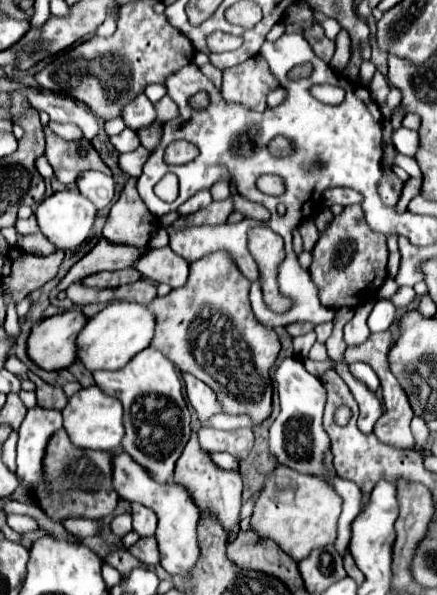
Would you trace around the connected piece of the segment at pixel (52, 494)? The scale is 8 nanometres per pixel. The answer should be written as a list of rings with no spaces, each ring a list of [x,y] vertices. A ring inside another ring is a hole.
[[[64,429],[56,431],[46,447],[44,459],[48,471],[48,485],[34,491],[34,497],[42,503],[44,513],[58,521],[60,517],[86,517],[102,519],[110,515],[118,505],[118,493],[112,489],[112,453],[88,451],[74,447]]]

